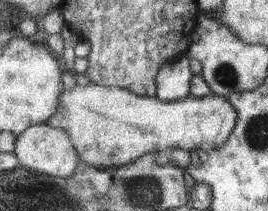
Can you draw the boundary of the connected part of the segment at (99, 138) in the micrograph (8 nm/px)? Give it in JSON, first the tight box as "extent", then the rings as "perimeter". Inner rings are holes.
{"extent":[46,84,239,170],"perimeter":[[[100,84],[74,85],[66,87],[62,94],[62,104],[46,124],[66,130],[79,151],[82,161],[102,170],[123,167],[155,152],[169,152],[172,148],[181,148],[189,153],[193,149],[205,150],[222,148],[231,138],[232,131],[239,121],[239,111],[226,96],[216,94],[194,97],[192,94],[177,101],[160,100],[160,97],[137,95],[121,86],[104,86]]]}

